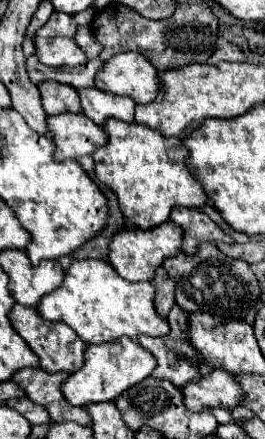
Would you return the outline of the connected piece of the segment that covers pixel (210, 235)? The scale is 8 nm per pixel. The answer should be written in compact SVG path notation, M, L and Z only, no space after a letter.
M174 208L170 220L176 222L184 230L182 250L192 256L198 250L200 242L228 242L232 244L232 236L228 236L216 222L210 220L202 210L196 208Z

